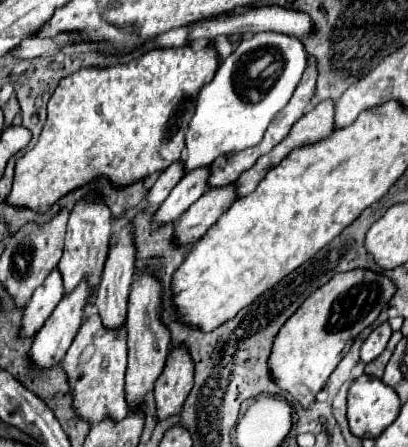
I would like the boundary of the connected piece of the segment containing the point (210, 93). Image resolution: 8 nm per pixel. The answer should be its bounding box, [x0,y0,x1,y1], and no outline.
[185,33,305,171]

